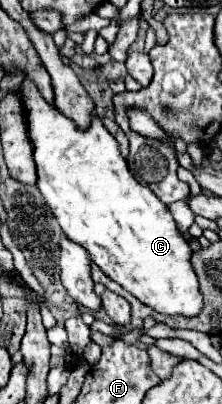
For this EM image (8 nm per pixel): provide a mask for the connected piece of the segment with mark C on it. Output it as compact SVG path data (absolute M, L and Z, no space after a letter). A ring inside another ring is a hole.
M24 80L18 90L28 110L26 120L30 140L34 144L34 162L38 166L38 188L46 198L46 204L54 212L58 224L62 226L66 238L80 244L88 252L92 262L108 278L118 282L124 290L128 290L132 296L136 296L142 304L150 306L152 310L166 316L198 316L204 306L204 296L200 292L198 278L190 262L192 250L180 234L180 230L176 228L176 222L168 206L160 202L160 198L148 186L140 186L140 182L132 176L126 160L120 156L118 142L114 142L110 132L104 128L102 119L94 116L92 122L96 124L82 132L70 118L66 118L64 114L60 114L60 110L50 106L38 94L38 88L30 80Z

